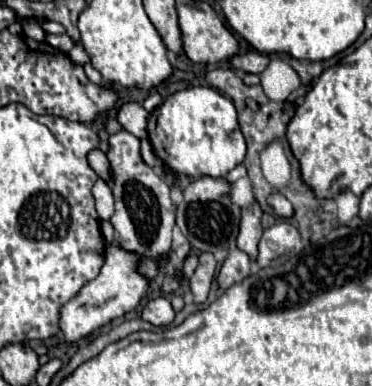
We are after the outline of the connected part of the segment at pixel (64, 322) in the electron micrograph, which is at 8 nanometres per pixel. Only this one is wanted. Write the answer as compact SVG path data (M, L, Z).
M117 242L109 244L105 264L103 264L99 276L95 280L87 282L79 290L79 294L61 308L59 326L61 326L61 332L65 334L65 342L75 342L83 336L89 336L93 330L131 312L139 304L139 300L147 294L147 288L149 288L149 280L139 272L141 260L143 258L137 252L127 252Z

